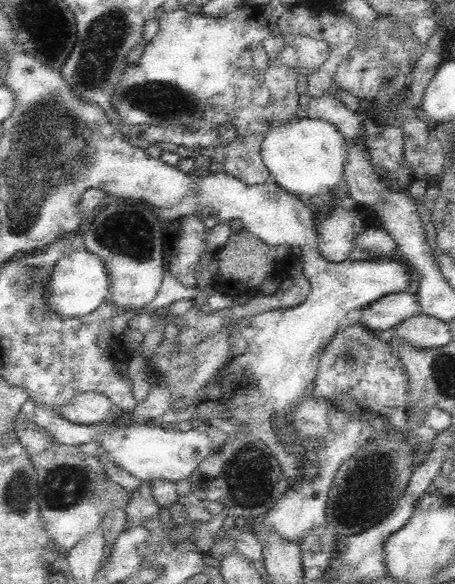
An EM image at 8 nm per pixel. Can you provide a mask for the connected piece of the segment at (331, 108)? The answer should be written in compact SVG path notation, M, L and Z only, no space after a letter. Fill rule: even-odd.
M325 94L311 98L305 116L316 120L325 120L333 124L347 141L357 141L358 133L363 128L359 113L349 111L334 95Z

